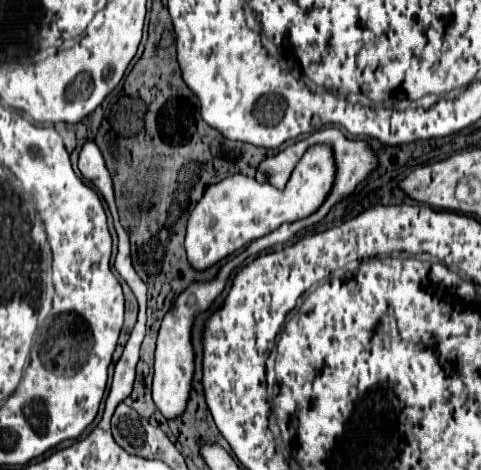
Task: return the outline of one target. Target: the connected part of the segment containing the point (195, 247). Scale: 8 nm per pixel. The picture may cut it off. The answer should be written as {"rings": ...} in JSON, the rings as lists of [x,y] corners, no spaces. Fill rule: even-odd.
{"rings":[[[320,143],[312,145],[312,149],[304,153],[286,189],[282,191],[272,187],[270,183],[258,183],[256,179],[246,175],[232,175],[216,185],[210,185],[188,219],[188,233],[186,233],[188,263],[196,271],[204,271],[214,263],[218,263],[220,259],[236,253],[238,249],[248,247],[254,239],[260,239],[270,231],[278,229],[282,223],[300,221],[312,215],[330,195],[334,181],[336,181],[334,151],[328,143]]]}

